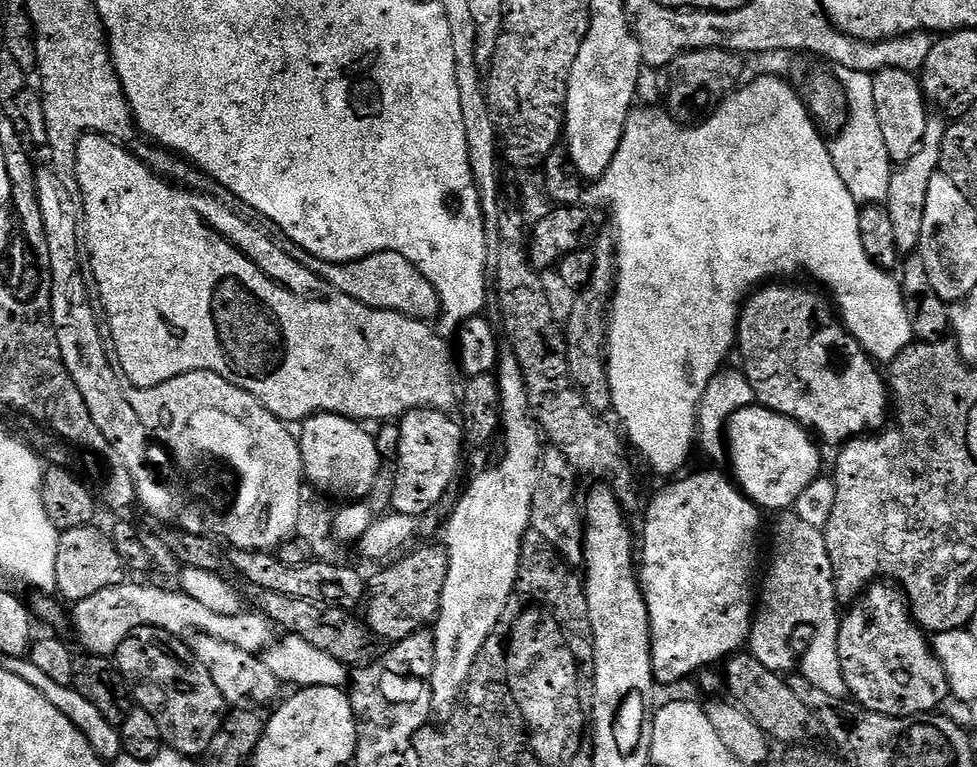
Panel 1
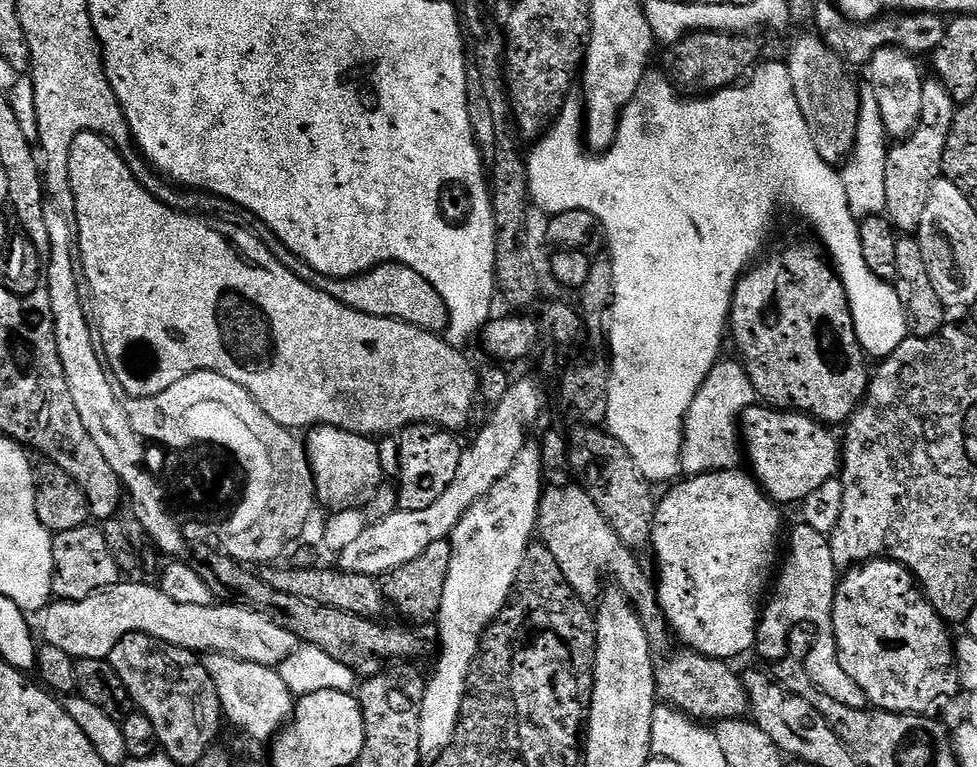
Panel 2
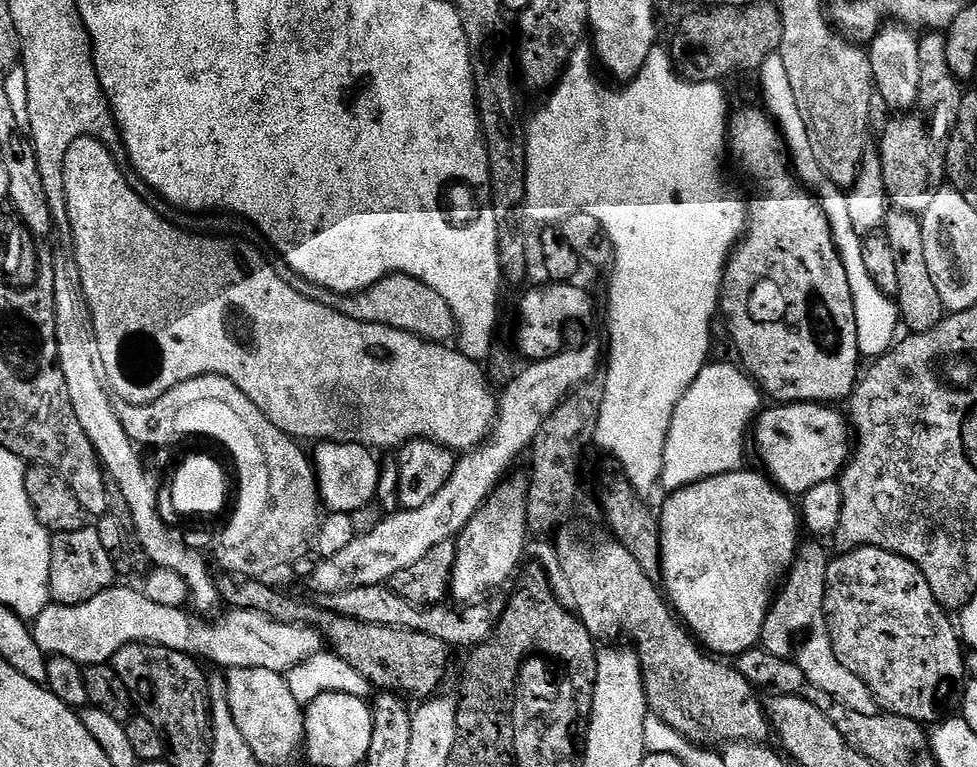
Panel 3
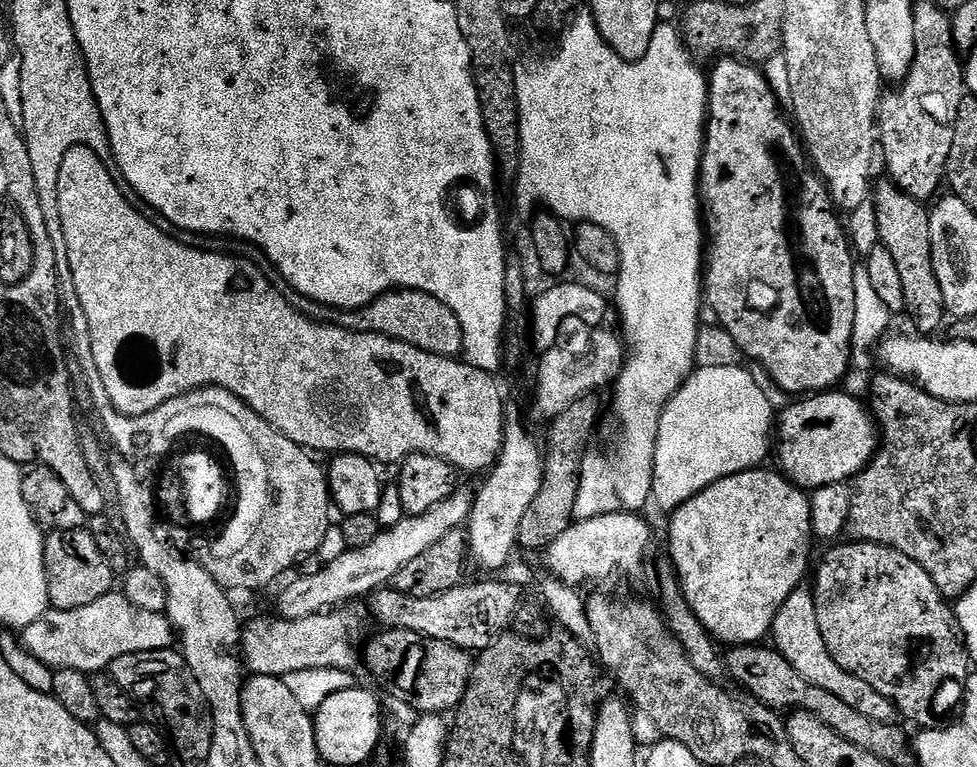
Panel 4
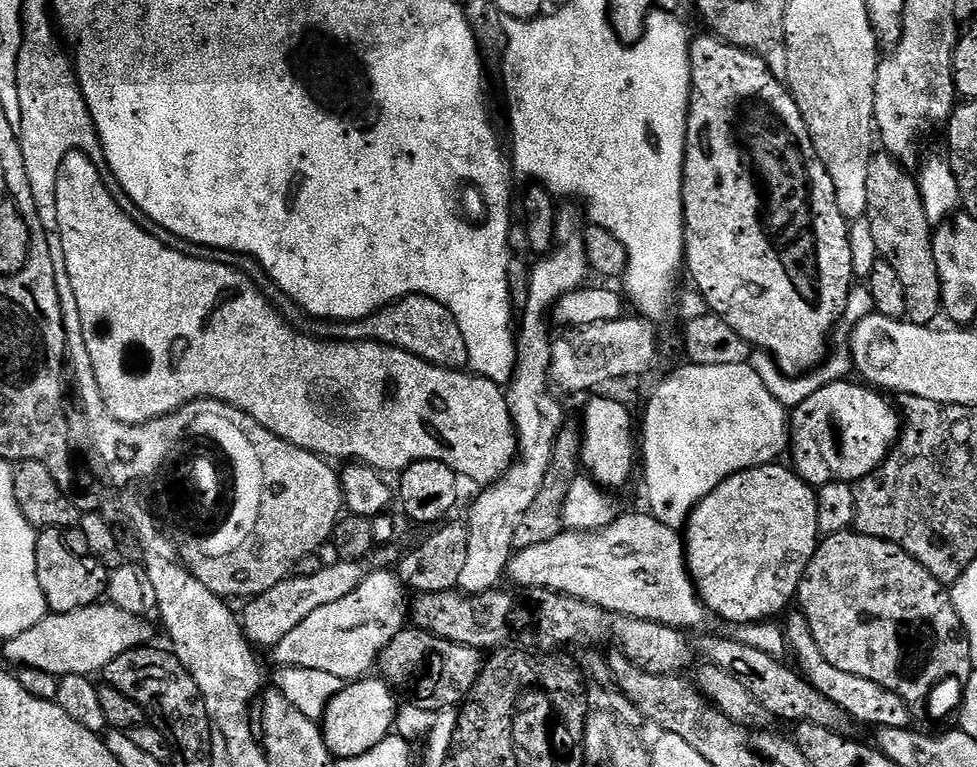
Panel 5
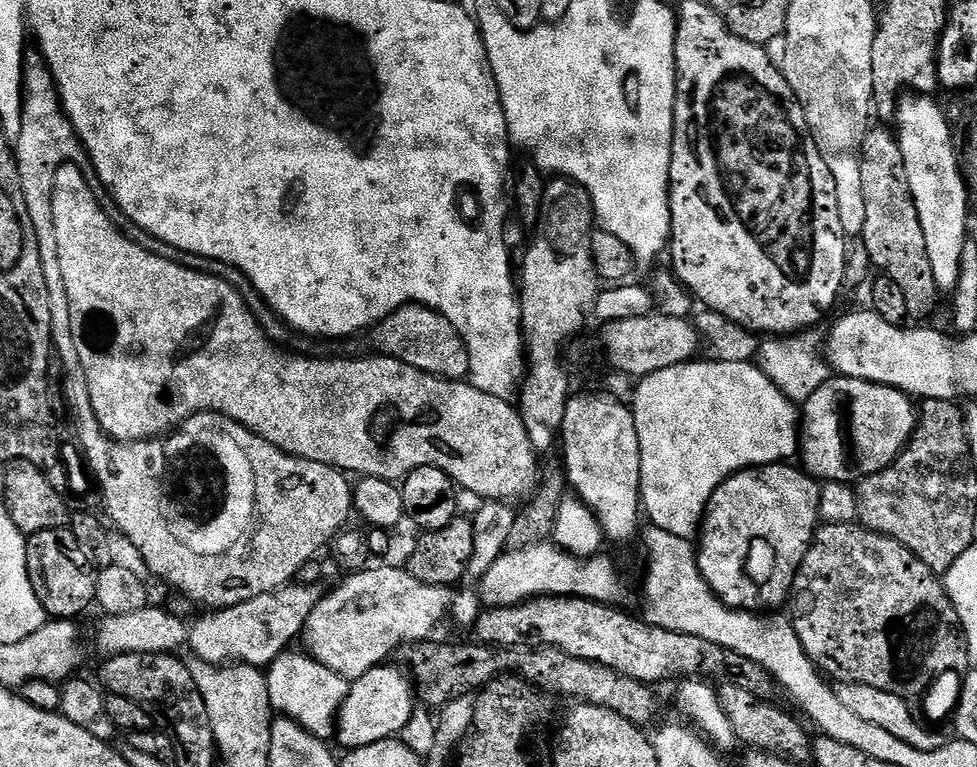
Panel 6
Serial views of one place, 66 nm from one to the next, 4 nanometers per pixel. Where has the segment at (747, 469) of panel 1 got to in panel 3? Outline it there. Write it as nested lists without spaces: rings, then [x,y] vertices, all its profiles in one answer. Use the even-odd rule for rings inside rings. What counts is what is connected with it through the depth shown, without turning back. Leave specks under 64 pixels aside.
[[[777,403],[772,407],[776,408],[765,407],[754,425],[754,448],[760,451],[772,483],[793,498],[803,498],[814,486],[836,480],[850,459],[850,424],[845,413],[826,404]]]

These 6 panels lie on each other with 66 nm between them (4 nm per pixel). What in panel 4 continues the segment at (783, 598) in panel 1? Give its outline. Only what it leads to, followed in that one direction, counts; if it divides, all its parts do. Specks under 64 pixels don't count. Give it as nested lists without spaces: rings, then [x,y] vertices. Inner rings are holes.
[[[811,587],[796,588],[794,594],[782,602],[782,610],[778,610],[772,623],[770,640],[776,651],[786,658],[786,662],[790,662],[790,666],[794,666],[794,670],[798,670],[798,674],[802,674],[802,678],[806,678],[806,682],[818,686],[818,690],[826,690],[826,694],[834,694],[834,698],[842,698],[850,710],[858,710],[858,714],[874,718],[874,722],[879,724],[891,724],[897,719],[898,713],[890,698],[882,698],[874,686],[842,670],[842,666],[834,662],[830,650],[826,650],[826,642],[822,642],[822,630],[818,630],[818,612],[814,610]]]

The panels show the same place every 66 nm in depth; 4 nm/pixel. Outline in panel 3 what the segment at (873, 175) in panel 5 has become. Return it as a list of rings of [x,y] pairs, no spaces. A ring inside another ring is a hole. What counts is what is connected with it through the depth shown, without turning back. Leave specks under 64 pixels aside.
[[[892,210],[884,220],[882,229],[894,250],[895,265],[898,268],[898,292],[894,299],[900,310],[903,327],[908,327],[909,333],[934,330],[934,326],[938,326],[938,322],[942,322],[946,315],[942,297],[938,295],[938,289],[930,278],[930,270],[926,267],[925,243],[920,222],[921,217]]]

